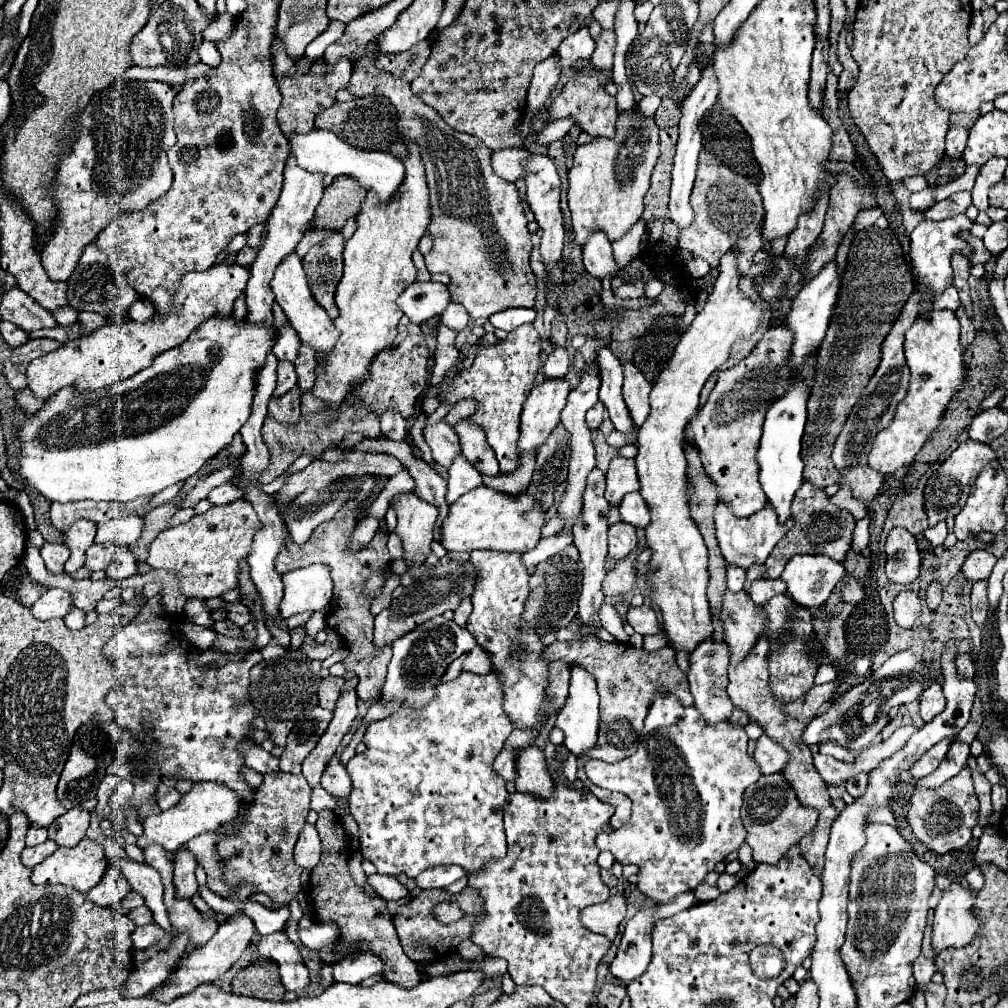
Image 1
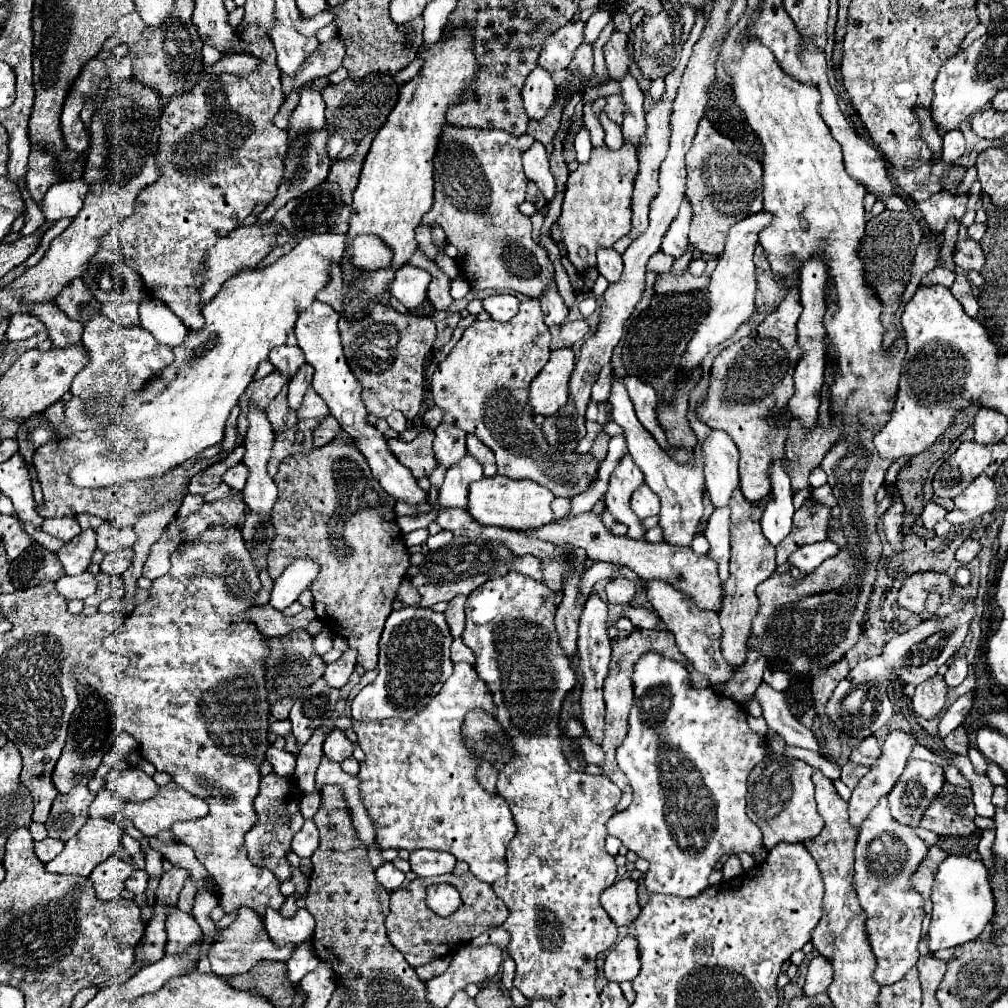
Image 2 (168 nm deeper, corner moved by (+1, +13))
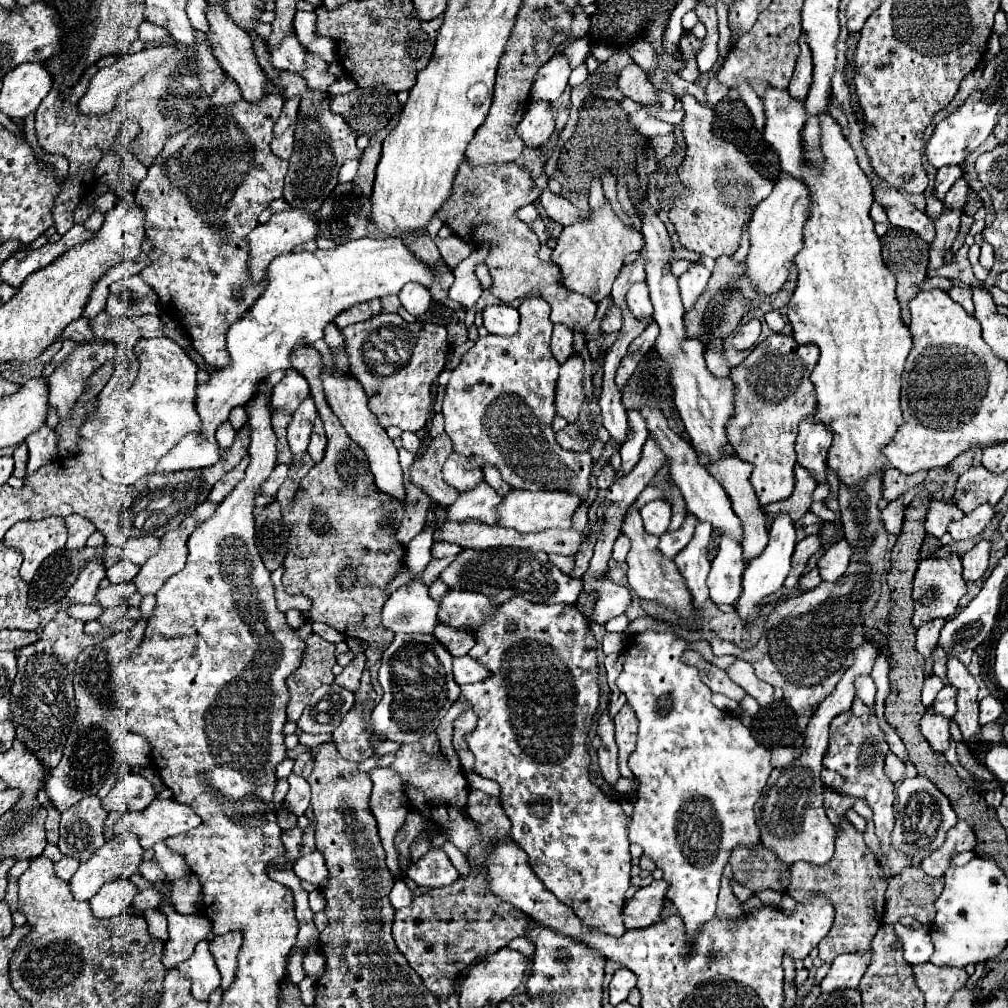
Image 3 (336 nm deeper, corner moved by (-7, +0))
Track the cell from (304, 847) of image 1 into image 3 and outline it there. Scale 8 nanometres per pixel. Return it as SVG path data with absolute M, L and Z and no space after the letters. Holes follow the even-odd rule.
M313 851L313 853L309 853L309 855L299 857L299 859L295 861L295 865L293 865L293 871L295 871L295 875L297 875L299 879L309 881L309 883L313 883L313 885L317 885L317 887L321 887L323 879L327 877L327 867L325 867L323 855L321 855L319 851Z

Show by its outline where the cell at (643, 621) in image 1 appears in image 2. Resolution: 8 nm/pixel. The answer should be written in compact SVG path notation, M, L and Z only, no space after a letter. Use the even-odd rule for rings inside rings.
M617 576L613 580L607 582L607 598L611 604L619 604L619 606L629 606L631 600L637 594L637 582L635 580L627 580L623 576Z

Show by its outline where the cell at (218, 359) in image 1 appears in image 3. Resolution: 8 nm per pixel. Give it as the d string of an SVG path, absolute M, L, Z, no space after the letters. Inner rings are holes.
M365 237L365 239L357 239L357 241L337 245L335 249L285 253L285 255L279 255L277 259L273 259L273 263L269 265L269 273L265 277L265 281L267 281L265 291L255 301L255 305L247 311L247 315L243 315L227 331L227 349L229 349L229 355L231 355L231 363L227 367L217 369L215 373L211 373L209 383L197 385L197 411L203 419L201 435L205 435L205 439L201 441L195 435L187 435L185 439L181 439L169 451L169 455L165 455L161 459L161 463L157 467L157 473L169 473L169 471L181 471L181 469L201 469L201 467L209 467L209 465L217 463L217 459L219 459L219 445L217 445L217 439L215 439L217 427L229 419L229 413L231 413L233 407L245 405L253 397L257 385L263 379L267 379L277 369L289 369L289 359L291 359L293 347L299 339L305 339L307 343L313 343L313 341L321 339L323 329L329 323L333 323L333 319L341 311L345 311L345 309L349 309L357 303L371 301L375 297L397 295L401 291L401 287L411 283L411 281L417 281L425 287L431 287L437 273L439 271L435 271L425 261L415 257L409 251L409 247L401 241L401 237L389 237L389 239Z

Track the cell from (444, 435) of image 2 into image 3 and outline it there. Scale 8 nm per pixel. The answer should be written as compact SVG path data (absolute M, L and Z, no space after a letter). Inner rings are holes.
M453 453L443 465L443 477L445 483L459 489L459 493L463 493L463 491L471 491L483 481L483 471L479 467L473 467L473 463L469 463L463 455Z

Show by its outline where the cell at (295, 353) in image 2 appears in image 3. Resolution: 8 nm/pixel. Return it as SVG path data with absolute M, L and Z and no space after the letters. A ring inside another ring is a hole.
M287 369L287 375L273 387L269 405L273 411L285 411L293 415L293 411L307 397L309 397L309 385L305 383L303 375L297 375L297 371Z

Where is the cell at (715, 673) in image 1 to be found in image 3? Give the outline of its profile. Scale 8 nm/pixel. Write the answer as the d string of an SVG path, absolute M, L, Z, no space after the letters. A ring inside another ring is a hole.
M629 509L627 511L627 517L625 517L625 523L623 523L623 529L621 529L629 539L631 539L631 551L627 555L627 575L629 575L629 587L641 597L641 599L651 599L651 601L657 601L665 607L671 607L675 609L681 617L685 619L695 619L695 609L691 607L691 595L685 587L685 579L681 577L681 573L677 571L675 563L667 557L661 555L661 551L657 549L657 543L659 543L659 537L653 537L649 535L645 529L643 529L643 523L641 523L641 515L639 511L635 509Z

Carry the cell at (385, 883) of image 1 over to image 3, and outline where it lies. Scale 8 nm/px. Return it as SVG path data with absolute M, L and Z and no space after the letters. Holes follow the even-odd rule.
M397 879L395 885L393 885L393 889L391 889L389 899L391 899L391 905L393 905L395 909L403 909L403 907L407 907L407 905L413 901L413 893L411 893L411 889L405 885L403 879Z

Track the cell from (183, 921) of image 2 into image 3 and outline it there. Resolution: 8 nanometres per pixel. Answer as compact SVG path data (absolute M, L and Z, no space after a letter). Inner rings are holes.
M199 941L191 959L177 965L177 969L191 979L191 993L197 1001L207 1001L209 995L219 989L221 975L215 967L213 955L209 953L209 941Z

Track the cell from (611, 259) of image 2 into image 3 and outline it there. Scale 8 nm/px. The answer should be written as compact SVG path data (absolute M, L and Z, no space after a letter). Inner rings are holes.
M635 283L629 289L629 293L627 293L627 305L629 305L629 311L633 313L633 317L637 321L651 319L653 305L649 301L649 289L645 287L645 283Z

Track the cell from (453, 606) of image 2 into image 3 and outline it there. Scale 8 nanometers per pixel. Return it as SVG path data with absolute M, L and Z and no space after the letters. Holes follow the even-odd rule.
M441 623L435 627L433 637L435 637L453 657L467 655L467 653L471 651L471 647L475 645L473 635L465 635L465 631L453 631L453 627L441 627Z

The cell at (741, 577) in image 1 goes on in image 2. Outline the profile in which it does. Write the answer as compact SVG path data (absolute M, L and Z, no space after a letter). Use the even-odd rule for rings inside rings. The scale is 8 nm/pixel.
M729 508L715 510L709 518L709 526L705 530L705 538L709 540L709 556L719 564L719 578L725 582L729 578Z

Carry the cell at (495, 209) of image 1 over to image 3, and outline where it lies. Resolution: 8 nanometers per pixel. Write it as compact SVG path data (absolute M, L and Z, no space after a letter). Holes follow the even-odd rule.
M463 161L455 175L451 195L439 209L439 219L445 225L449 225L455 235L463 237L465 241L471 241L473 245L481 245L485 241L493 243L485 263L493 277L491 293L495 297L499 297L505 303L511 303L513 299L523 299L525 295L537 293L551 303L553 323L561 323L567 325L571 331L579 329L581 333L585 333L587 325L595 319L597 305L585 295L577 295L573 291L557 287L557 267L553 267L553 263L543 263L537 257L537 235L531 231L527 223L515 217L515 211L519 207L537 201L537 197L539 189L535 187L529 171L515 163L491 163L487 167L471 167L467 161Z

